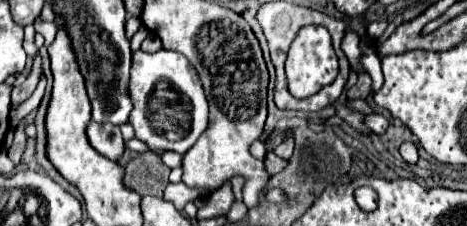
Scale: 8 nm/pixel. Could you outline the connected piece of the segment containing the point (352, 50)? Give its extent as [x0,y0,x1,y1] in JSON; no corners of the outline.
[343,29,365,73]

